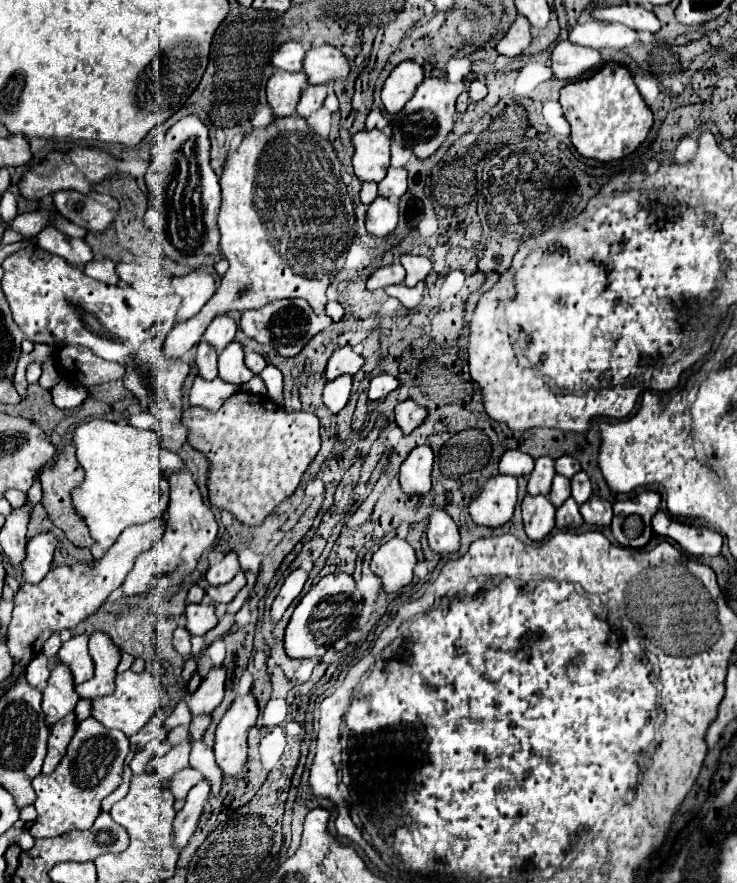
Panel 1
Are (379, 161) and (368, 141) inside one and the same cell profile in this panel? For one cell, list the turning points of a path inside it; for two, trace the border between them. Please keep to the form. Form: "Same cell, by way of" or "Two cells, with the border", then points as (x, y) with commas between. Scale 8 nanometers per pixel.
Same cell, by way of (369, 152)

